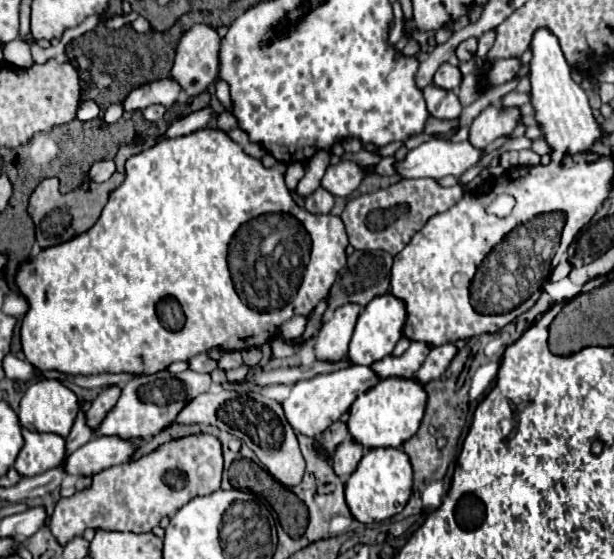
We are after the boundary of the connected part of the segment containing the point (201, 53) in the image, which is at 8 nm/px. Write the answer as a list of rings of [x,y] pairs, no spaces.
[[[196,24],[180,38],[170,78],[188,96],[202,94],[216,78],[218,50],[220,36],[216,30],[208,24]]]

